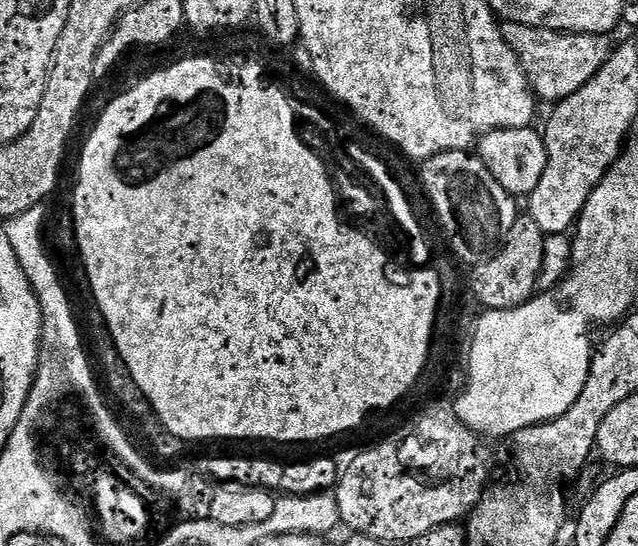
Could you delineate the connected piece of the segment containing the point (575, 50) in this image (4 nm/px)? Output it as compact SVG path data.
M520 22L502 23L503 35L523 65L531 89L540 99L558 104L573 96L606 64L613 53L612 39L605 34L568 34L566 30L546 30L540 26L526 26Z

